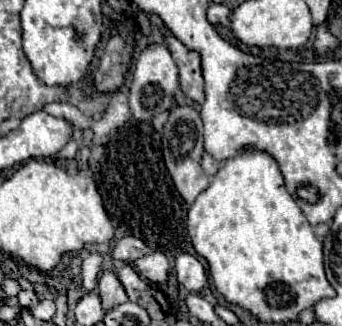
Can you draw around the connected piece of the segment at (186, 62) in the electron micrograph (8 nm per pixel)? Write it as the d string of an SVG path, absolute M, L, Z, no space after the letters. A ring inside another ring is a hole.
M168 34L168 50L178 66L178 78L182 92L194 102L204 102L204 78L200 68L200 58L196 52L186 50L186 46L172 34Z

